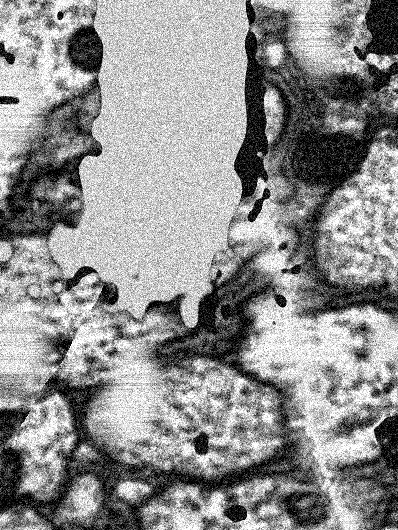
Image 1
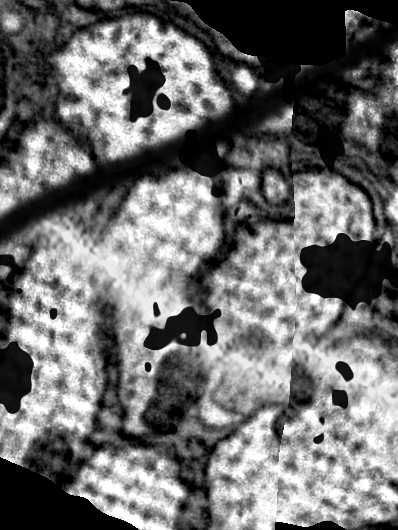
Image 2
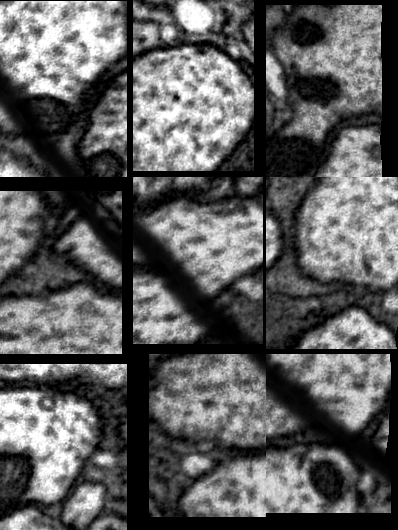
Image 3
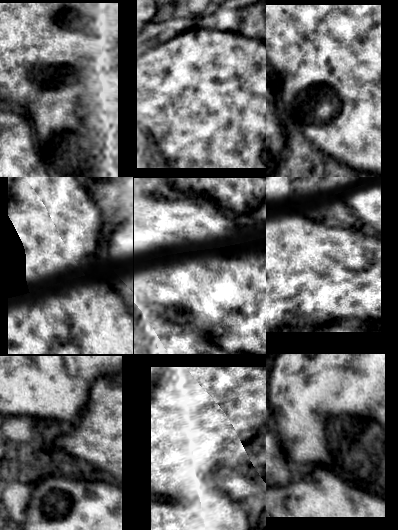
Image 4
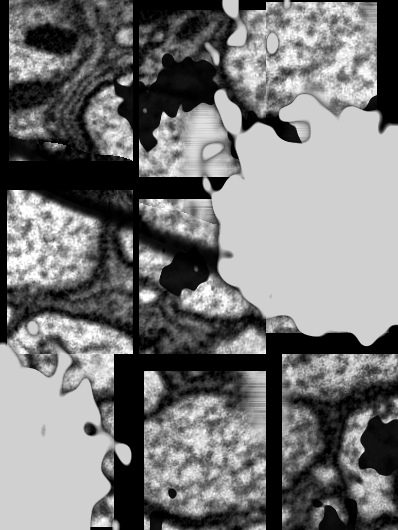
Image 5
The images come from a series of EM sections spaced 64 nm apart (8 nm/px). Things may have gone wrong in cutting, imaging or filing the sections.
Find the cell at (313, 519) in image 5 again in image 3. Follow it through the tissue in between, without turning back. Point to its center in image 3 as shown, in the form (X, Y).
(85, 503)

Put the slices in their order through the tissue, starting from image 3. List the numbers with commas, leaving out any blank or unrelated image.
3, 4, 5, 1, 2

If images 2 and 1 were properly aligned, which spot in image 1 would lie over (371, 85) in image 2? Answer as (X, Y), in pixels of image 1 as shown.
(369, 122)

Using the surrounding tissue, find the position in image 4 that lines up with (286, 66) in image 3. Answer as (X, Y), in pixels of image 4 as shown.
(80, 58)

